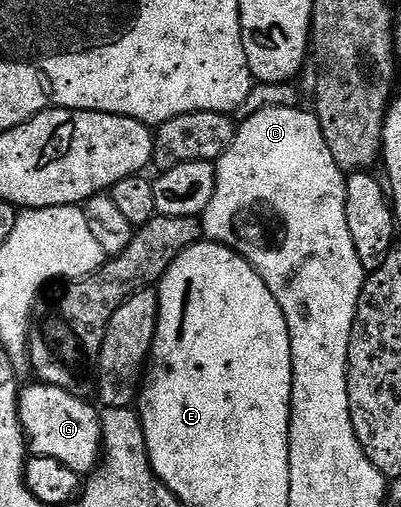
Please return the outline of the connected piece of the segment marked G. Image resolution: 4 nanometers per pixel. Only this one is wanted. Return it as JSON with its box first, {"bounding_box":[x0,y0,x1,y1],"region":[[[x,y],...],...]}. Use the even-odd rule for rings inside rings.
{"bounding_box":[17,384,103,475],"region":[[[34,384],[18,391],[17,409],[23,426],[26,445],[34,456],[49,456],[49,460],[61,460],[69,464],[73,472],[90,475],[101,461],[103,429],[99,423],[101,414],[94,410],[88,399],[78,398],[56,386]]]}

